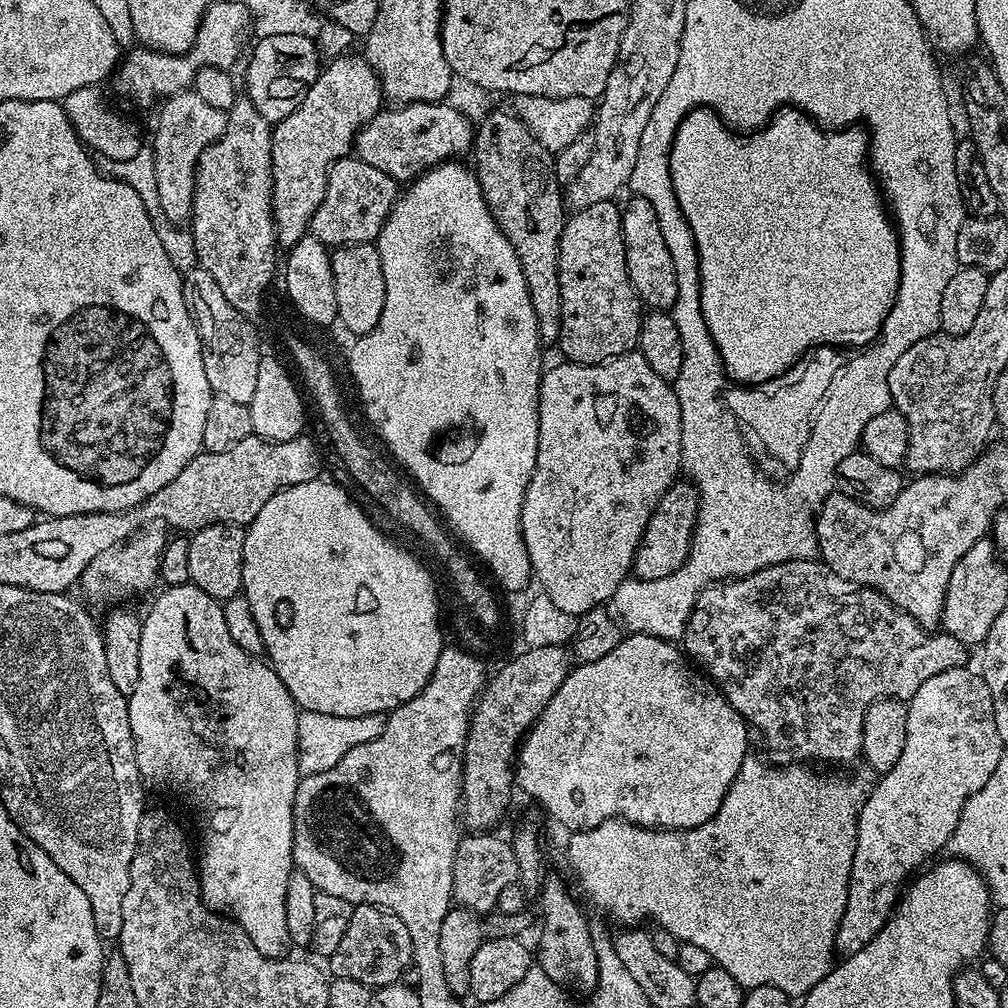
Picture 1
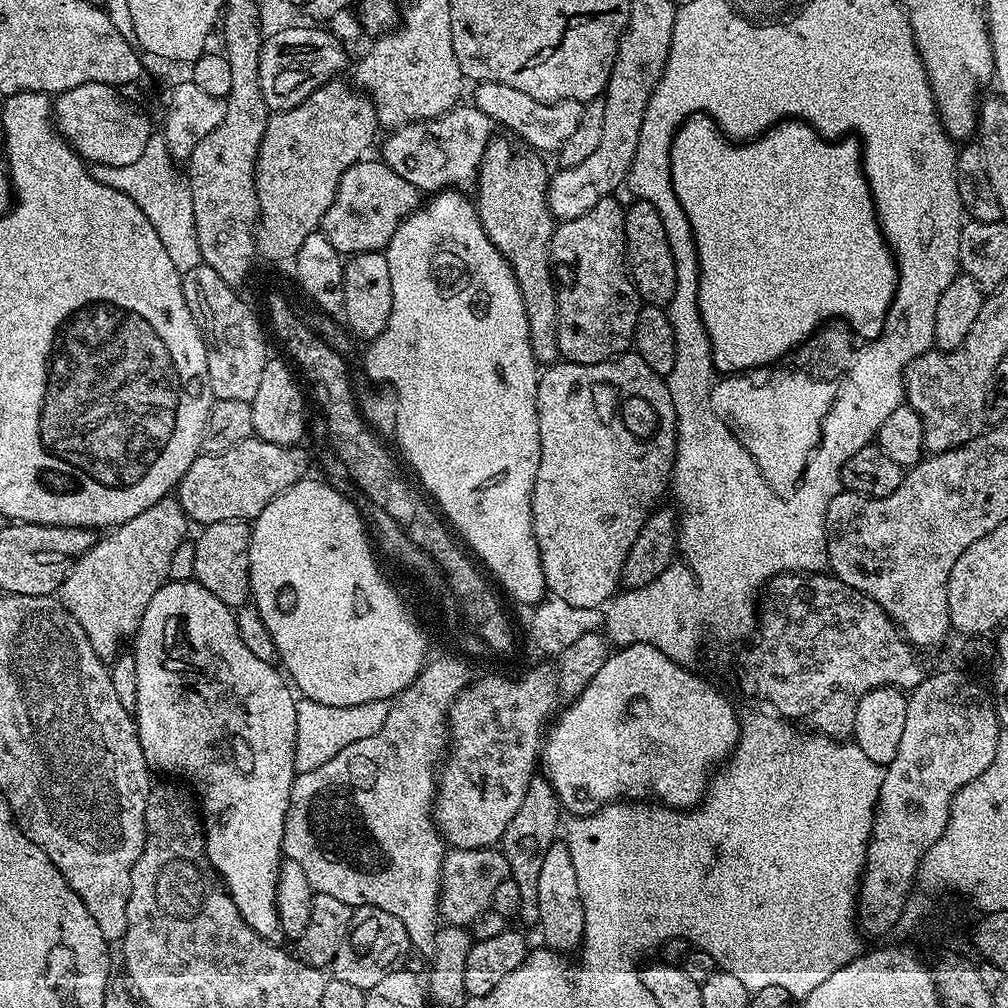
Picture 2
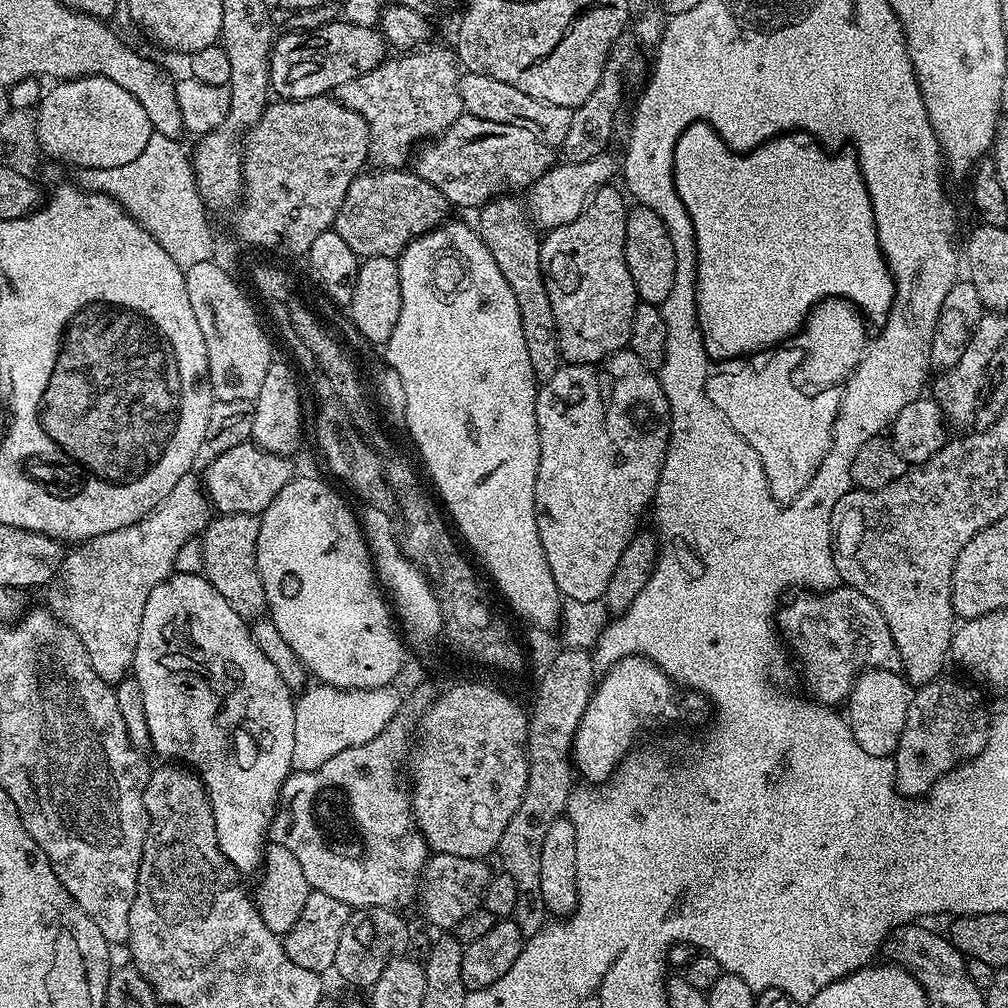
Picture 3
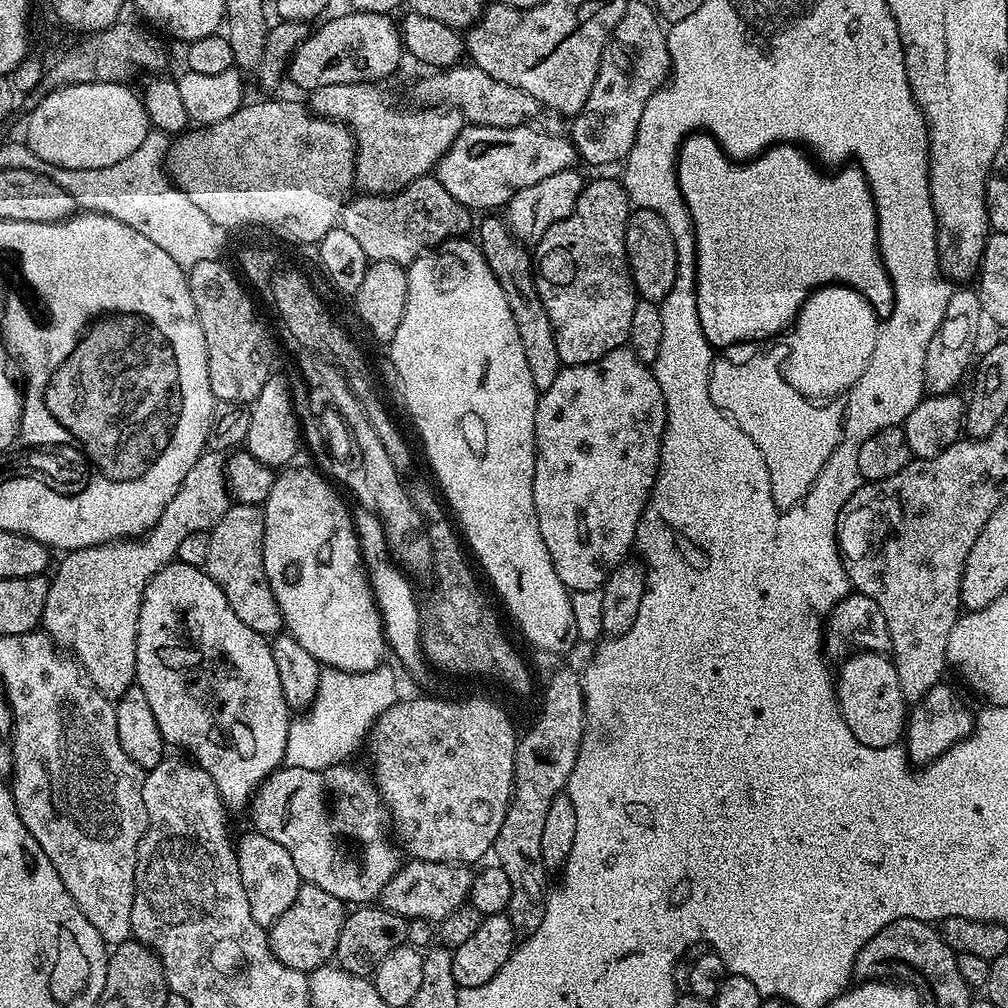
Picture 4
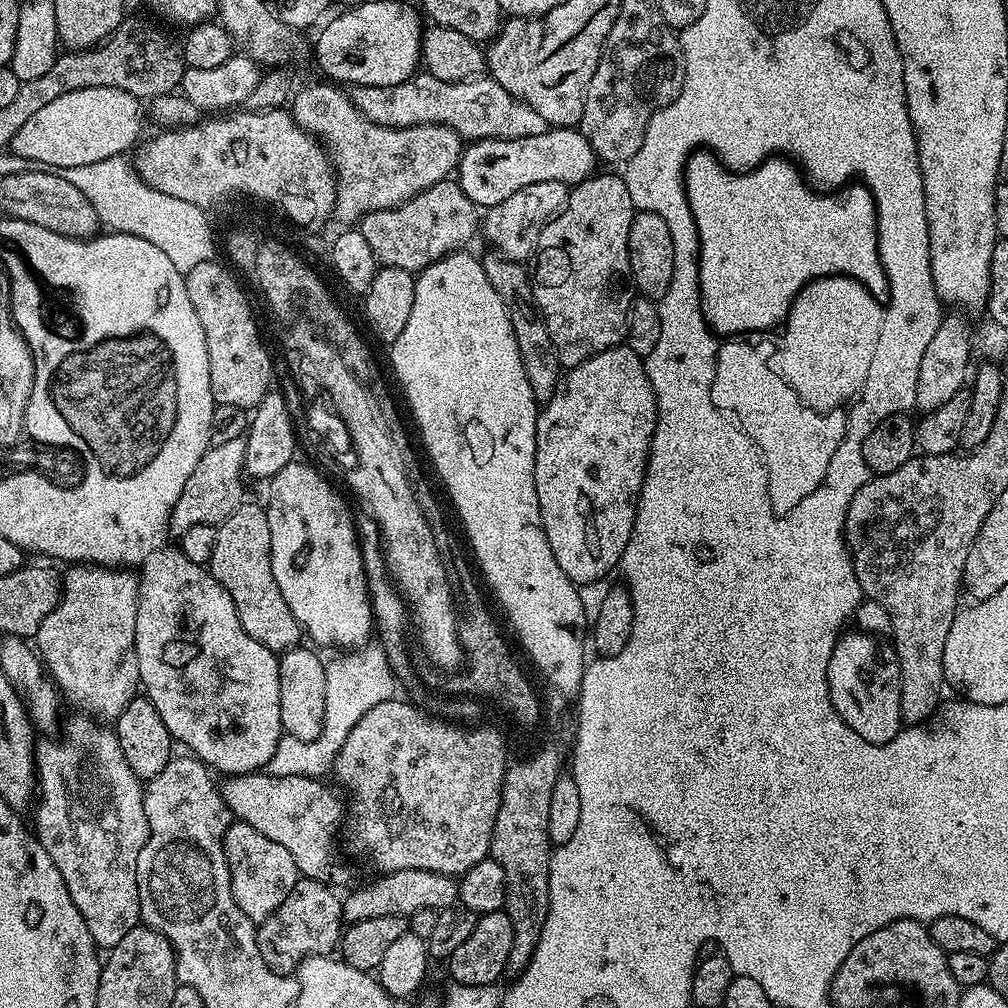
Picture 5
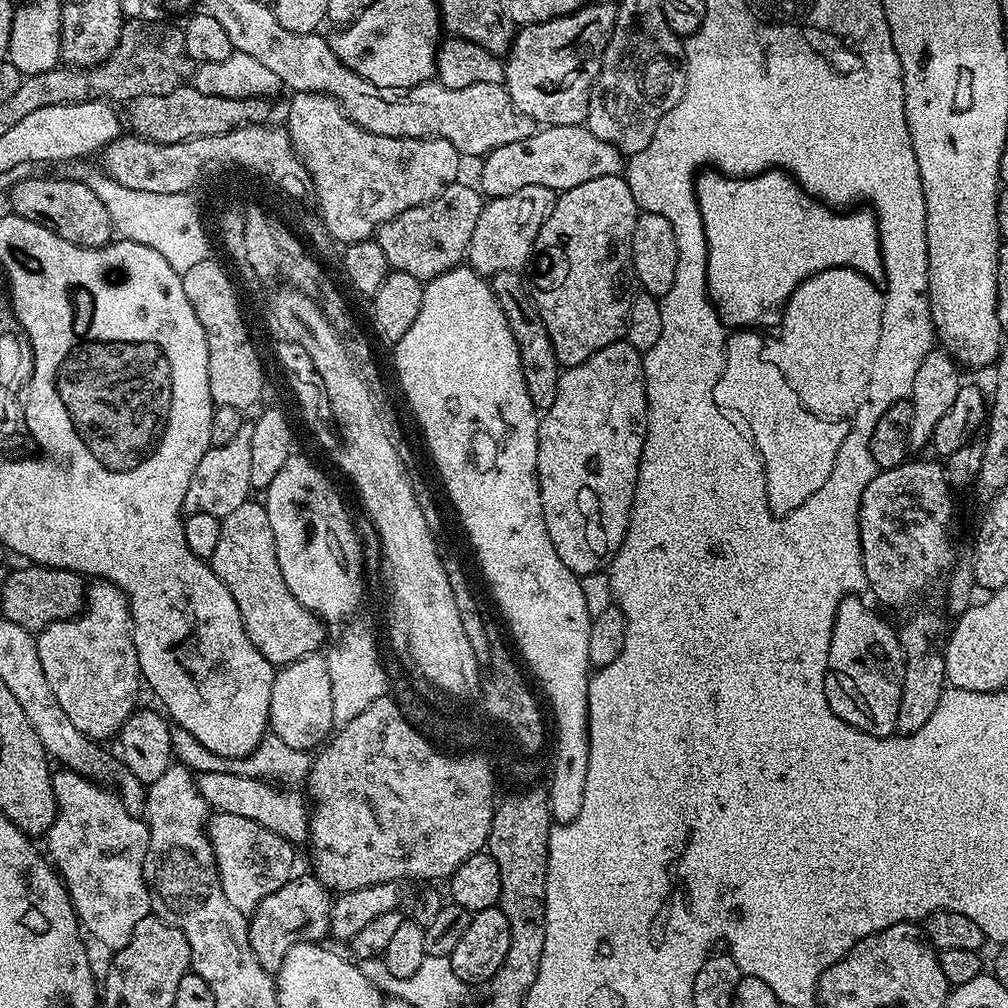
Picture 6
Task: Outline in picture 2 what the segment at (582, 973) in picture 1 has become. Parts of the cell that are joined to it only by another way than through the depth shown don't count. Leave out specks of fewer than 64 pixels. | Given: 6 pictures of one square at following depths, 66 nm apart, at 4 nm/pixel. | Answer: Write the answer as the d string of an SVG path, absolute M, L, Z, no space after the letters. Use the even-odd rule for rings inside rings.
M553 842L550 850L546 850L546 858L538 874L538 914L540 915L539 931L544 931L543 943L552 951L569 954L568 952L575 953L581 947L584 939L584 911L582 898L578 894L578 877L574 874L574 861L570 859L567 843Z

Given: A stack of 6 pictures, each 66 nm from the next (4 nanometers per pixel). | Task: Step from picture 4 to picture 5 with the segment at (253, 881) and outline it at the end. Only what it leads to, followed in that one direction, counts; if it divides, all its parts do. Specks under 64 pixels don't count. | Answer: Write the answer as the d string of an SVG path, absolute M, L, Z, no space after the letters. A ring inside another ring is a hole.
M239 822L232 823L224 833L224 849L232 875L234 898L238 902L242 914L246 914L246 918L250 918L252 923L258 926L263 920L270 918L270 914L274 914L274 910L278 910L278 906L282 906L284 899L296 888L297 880L301 879L294 858L290 854L290 850L286 850L286 846L278 846L278 842L270 842L270 838L266 838L266 834L258 834L258 830L254 830L254 826Z

